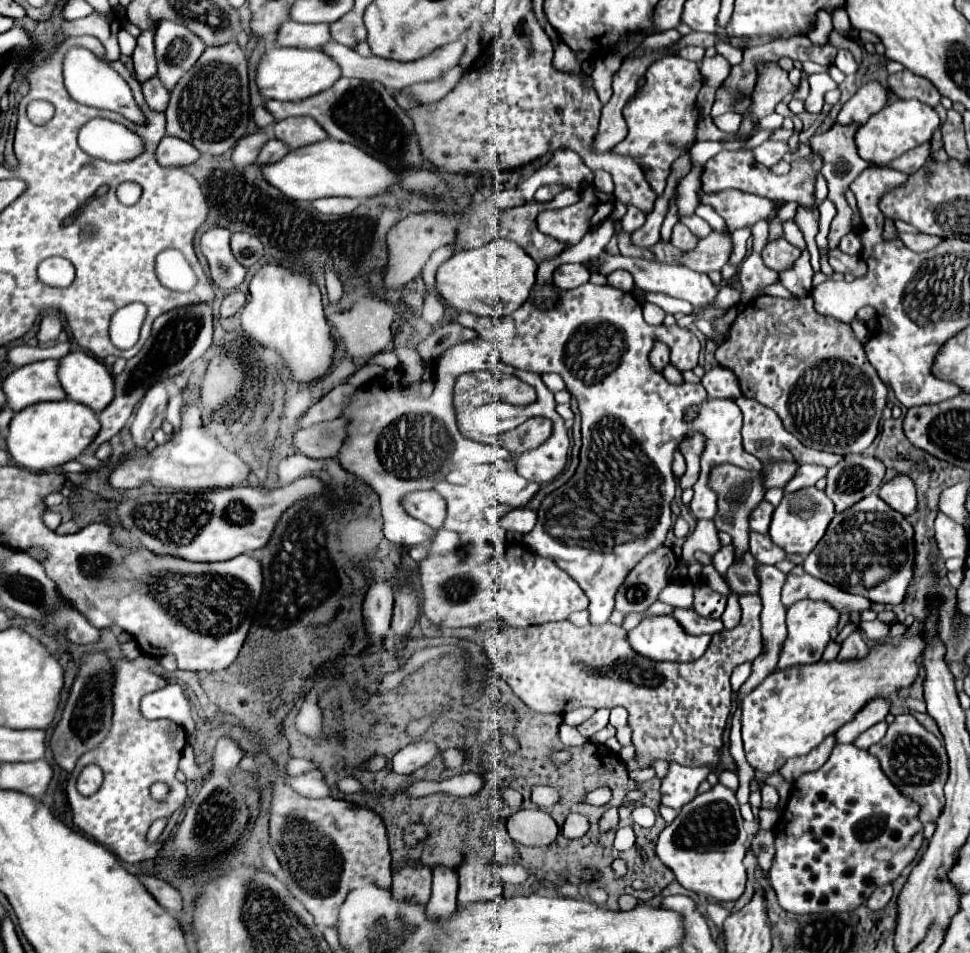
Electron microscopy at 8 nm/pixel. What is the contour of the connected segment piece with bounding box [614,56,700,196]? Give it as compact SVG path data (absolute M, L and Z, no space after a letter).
M664 56L650 66L650 84L644 84L624 106L624 120L628 122L628 136L614 146L614 152L632 156L646 166L646 178L652 190L660 196L670 174L674 158L684 154L684 146L694 142L694 126L700 118L696 108L696 94L700 90L694 82L696 62L680 56Z

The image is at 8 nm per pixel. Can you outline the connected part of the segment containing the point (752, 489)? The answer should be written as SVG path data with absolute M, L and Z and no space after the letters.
M716 466L712 468L708 476L708 486L716 492L718 496L718 514L714 518L716 528L728 532L734 540L732 544L736 546L736 560L748 550L748 540L750 540L750 528L748 528L748 518L752 510L758 506L758 502L764 500L764 490L762 482L758 482L758 474L742 468L732 468L732 466Z

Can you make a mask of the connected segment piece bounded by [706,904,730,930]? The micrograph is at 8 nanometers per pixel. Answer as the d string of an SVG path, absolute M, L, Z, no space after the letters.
M708 904L708 908L706 908L706 912L708 912L708 916L710 916L710 920L722 930L722 922L726 920L726 916L730 914L726 908L722 908L722 906L718 906L718 904Z

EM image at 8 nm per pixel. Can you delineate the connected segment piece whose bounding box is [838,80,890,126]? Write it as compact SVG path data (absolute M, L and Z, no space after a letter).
M868 80L842 106L842 110L838 114L838 124L850 124L850 120L852 120L852 122L858 122L862 126L872 114L880 112L886 106L888 96L890 96L890 90L882 82Z

